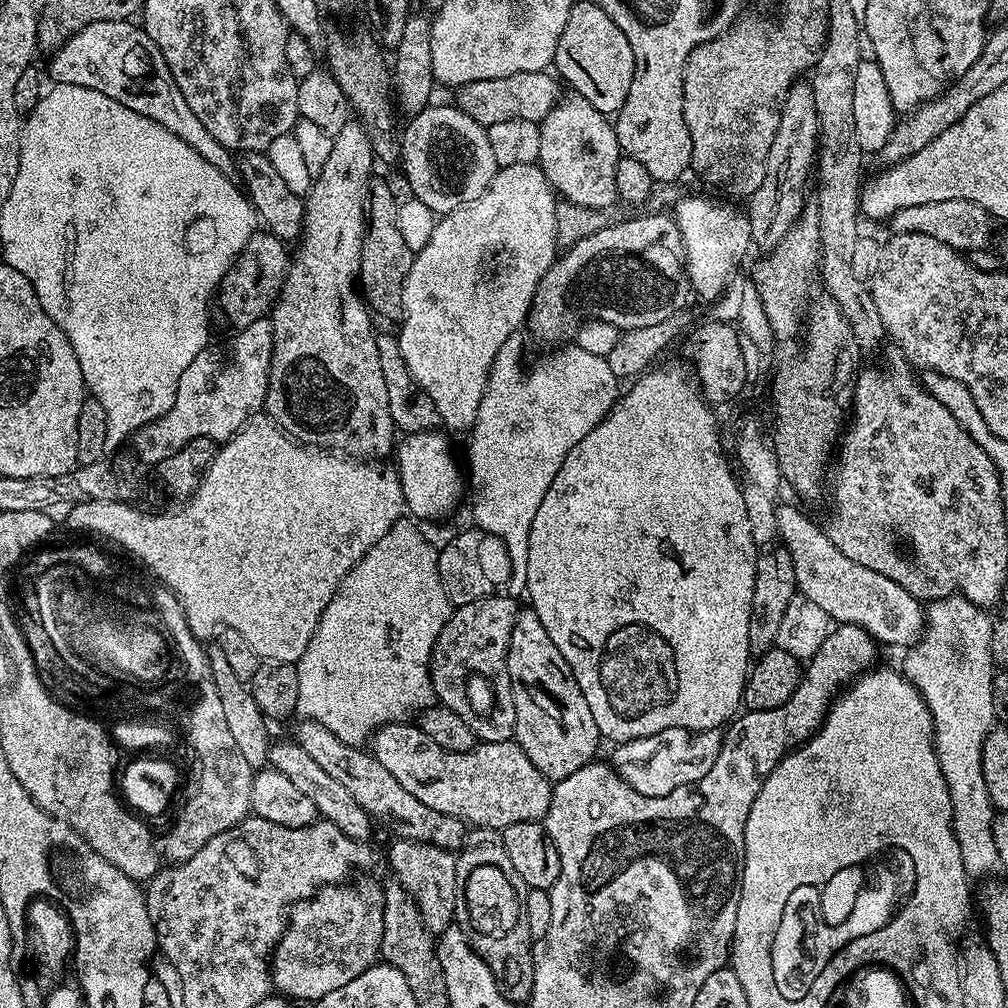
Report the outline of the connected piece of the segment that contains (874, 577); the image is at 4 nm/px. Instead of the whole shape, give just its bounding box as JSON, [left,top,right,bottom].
[776,503,926,650]

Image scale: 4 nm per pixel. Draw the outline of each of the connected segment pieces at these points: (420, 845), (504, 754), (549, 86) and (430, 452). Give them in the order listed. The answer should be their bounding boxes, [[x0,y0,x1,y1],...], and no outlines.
[[388,839,458,934],[370,722,553,830],[455,71,561,125],[394,430,466,520]]

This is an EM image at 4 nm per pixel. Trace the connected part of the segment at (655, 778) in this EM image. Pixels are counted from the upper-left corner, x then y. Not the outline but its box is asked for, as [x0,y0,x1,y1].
[610,728,724,796]

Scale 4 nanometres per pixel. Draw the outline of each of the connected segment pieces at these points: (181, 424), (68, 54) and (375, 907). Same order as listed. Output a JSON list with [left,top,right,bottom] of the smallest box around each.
[[130,318,274,465],[48,19,146,113],[270,883,384,1002]]

